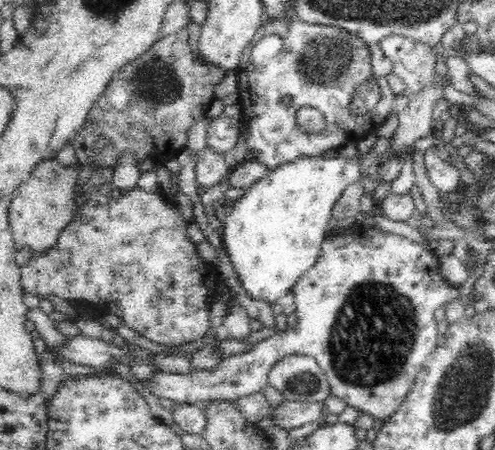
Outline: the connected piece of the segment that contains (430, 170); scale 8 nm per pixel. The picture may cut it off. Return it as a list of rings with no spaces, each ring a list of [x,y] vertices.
[[[438,145],[432,146],[424,152],[426,174],[438,192],[454,192],[462,184],[460,173],[452,163],[440,158],[436,146]]]

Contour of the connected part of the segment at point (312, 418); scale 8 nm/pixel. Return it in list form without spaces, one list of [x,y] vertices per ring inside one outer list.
[[[284,401],[274,409],[272,417],[275,425],[290,431],[317,422],[323,414],[324,407],[322,402]]]

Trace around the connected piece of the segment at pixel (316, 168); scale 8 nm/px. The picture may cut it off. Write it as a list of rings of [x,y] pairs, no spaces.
[[[322,155],[302,157],[269,169],[262,178],[246,189],[248,191],[241,198],[234,201],[231,212],[222,223],[223,233],[220,236],[241,286],[254,300],[275,303],[278,298],[288,294],[301,274],[316,264],[324,238],[333,226],[335,204],[350,184],[363,179],[360,165],[354,159],[342,156],[326,158]]]

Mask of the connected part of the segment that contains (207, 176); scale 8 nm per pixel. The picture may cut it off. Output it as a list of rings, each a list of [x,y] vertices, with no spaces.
[[[206,145],[195,157],[196,183],[201,191],[227,178],[231,166],[224,161],[222,153],[215,152],[213,148]]]

